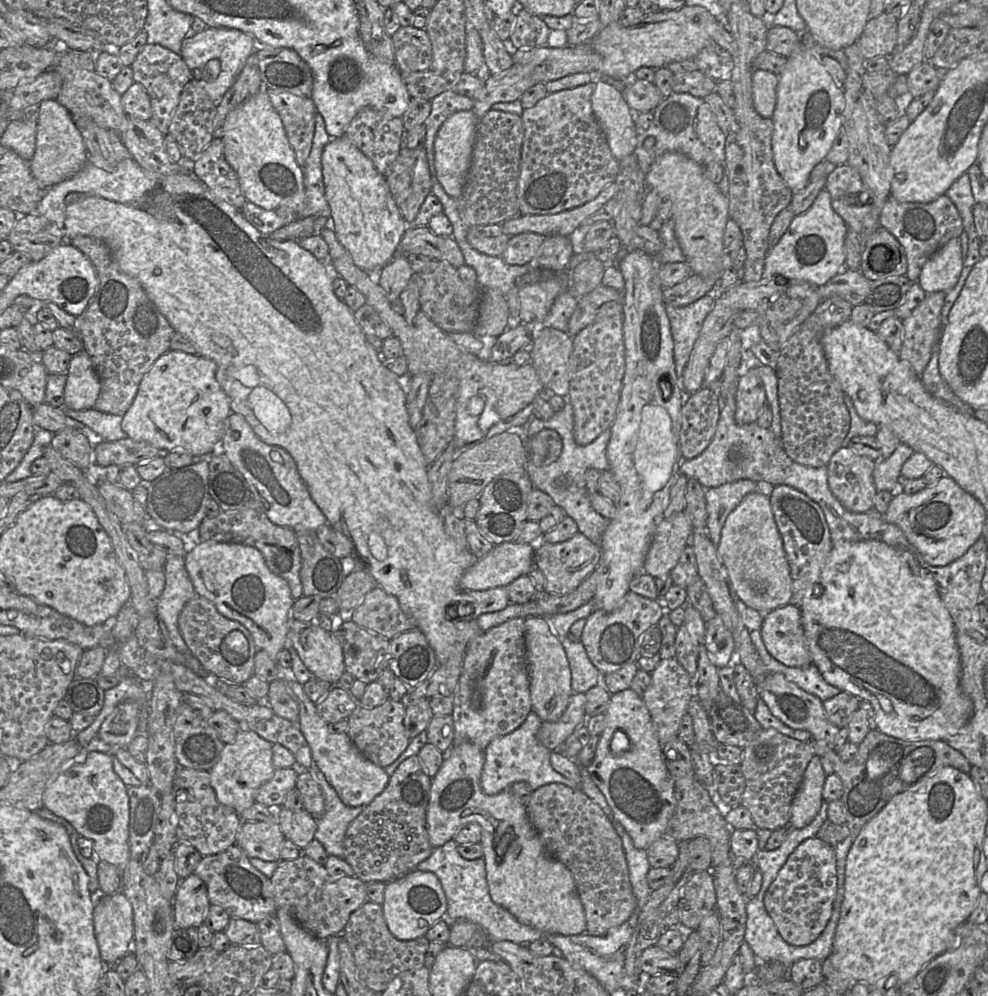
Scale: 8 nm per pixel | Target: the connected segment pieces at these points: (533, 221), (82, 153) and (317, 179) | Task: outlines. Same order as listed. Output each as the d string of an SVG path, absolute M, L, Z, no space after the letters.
M615 182L607 185L593 200L557 214L517 215L501 224L503 231L510 237L531 232L544 237L571 236L582 222L597 212L617 192Z
M44 100L37 106L36 147L30 160L31 173L38 186L47 190L71 178L88 163L83 138L69 111L56 100Z
M316 112L312 147L303 166L304 202L301 211L297 213L297 219L308 216L323 216L329 219L326 228L333 230L330 208L325 197L321 164L323 149L330 140L331 137L325 130L323 117Z

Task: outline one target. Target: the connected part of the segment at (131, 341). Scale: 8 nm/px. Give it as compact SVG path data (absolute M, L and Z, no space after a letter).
M76 236L69 243L89 259L99 280L99 285L90 303L76 317L74 323L78 337L83 344L83 350L91 358L100 381L100 393L93 409L123 416L133 403L143 375L157 358L170 350L170 340L175 330L148 297L140 282L119 269L105 243L90 236Z

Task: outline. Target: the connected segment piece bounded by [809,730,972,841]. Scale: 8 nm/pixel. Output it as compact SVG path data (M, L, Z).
M870 730L858 745L855 757L844 762L838 753L824 741L811 739L809 745L815 755L826 757L843 785L841 802L846 825L853 841L863 826L873 818L895 795L919 789L927 779L943 767L953 767L970 774L972 765L959 751L945 741L925 740L910 742L888 736L879 730Z

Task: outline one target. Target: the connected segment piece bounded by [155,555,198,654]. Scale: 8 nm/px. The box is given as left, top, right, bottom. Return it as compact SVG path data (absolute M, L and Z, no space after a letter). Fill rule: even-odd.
M168 555L163 569L165 585L156 599L155 611L164 622L177 650L182 654L192 654L180 634L178 617L184 605L198 594L186 570L184 557Z

